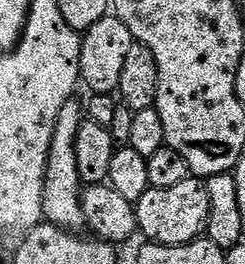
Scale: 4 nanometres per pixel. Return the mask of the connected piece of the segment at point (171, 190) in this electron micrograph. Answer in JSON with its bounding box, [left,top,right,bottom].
[135,178,208,246]

